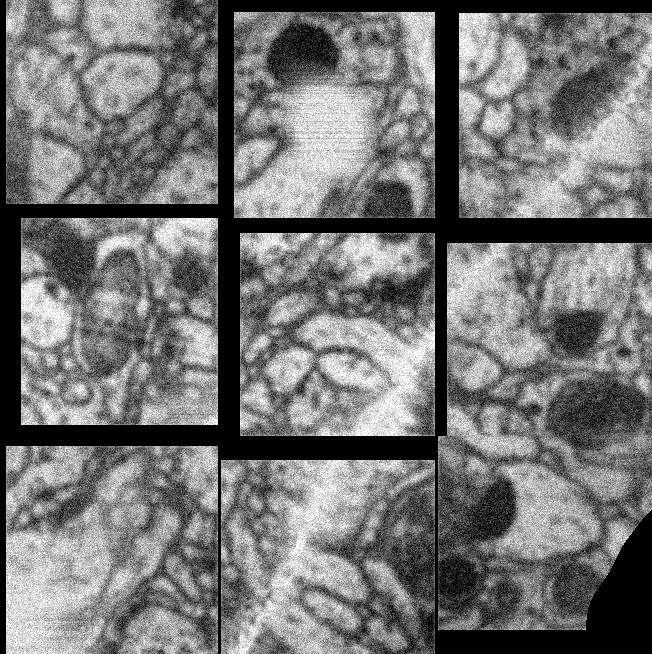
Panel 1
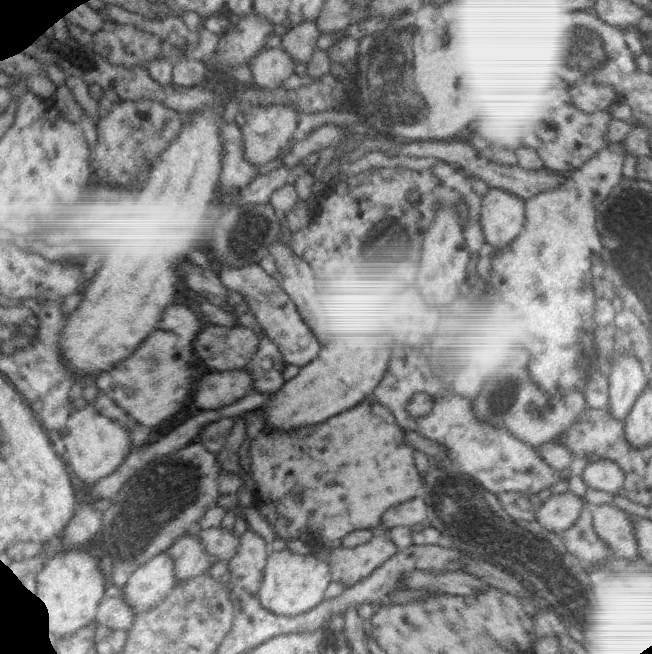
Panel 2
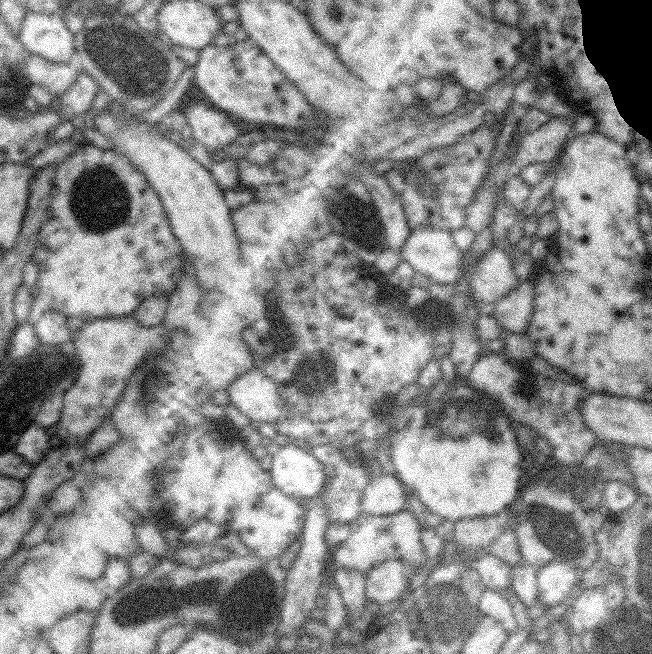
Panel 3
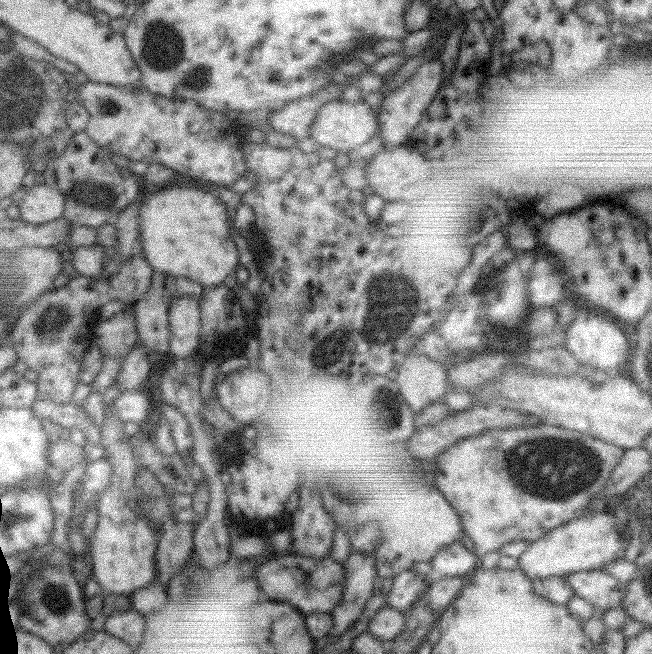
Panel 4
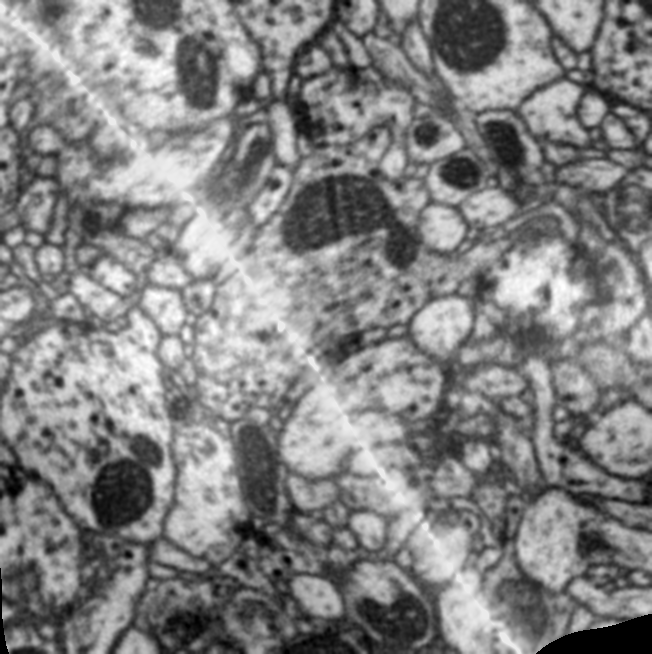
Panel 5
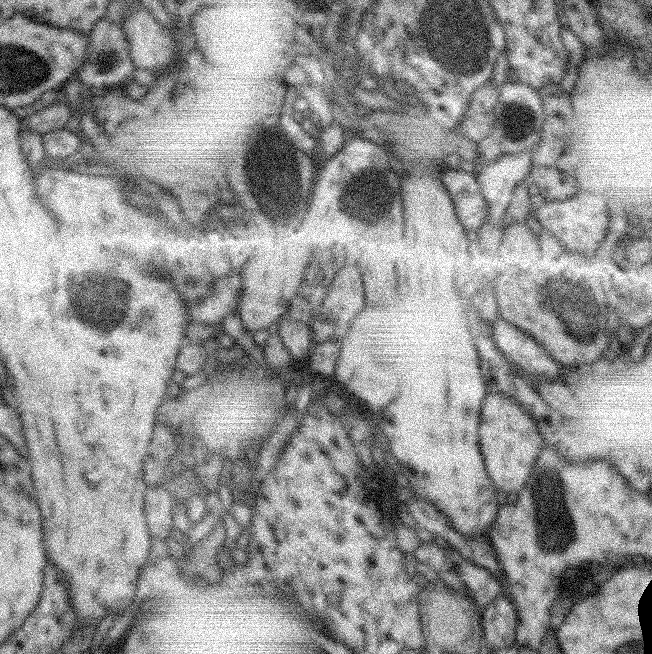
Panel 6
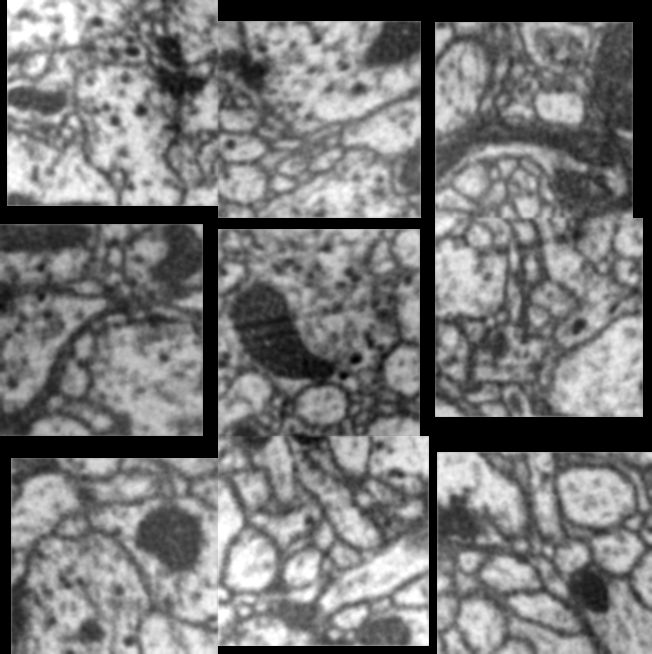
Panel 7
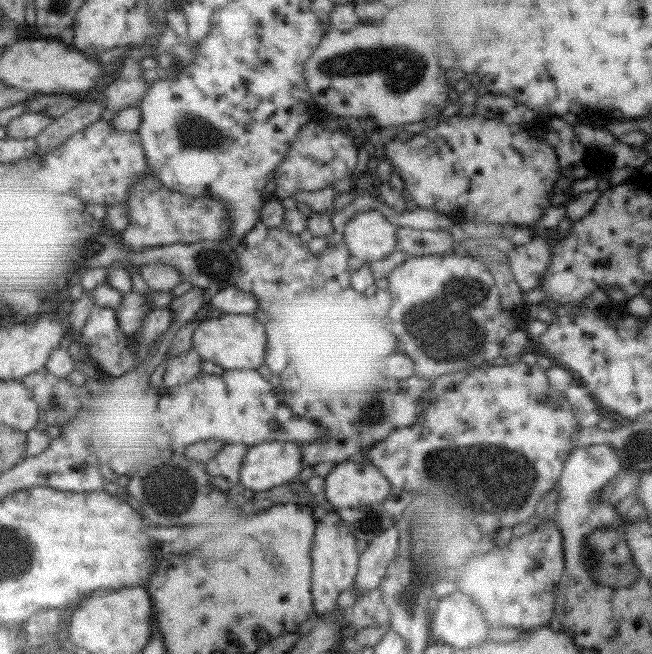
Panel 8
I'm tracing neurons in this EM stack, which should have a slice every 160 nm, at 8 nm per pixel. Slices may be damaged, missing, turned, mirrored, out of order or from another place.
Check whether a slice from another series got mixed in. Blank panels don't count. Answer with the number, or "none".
6

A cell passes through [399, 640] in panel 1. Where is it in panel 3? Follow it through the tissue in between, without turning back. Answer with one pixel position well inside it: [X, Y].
[511, 312]

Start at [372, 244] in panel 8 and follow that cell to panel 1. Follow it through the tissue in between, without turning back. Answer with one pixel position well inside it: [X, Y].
[339, 613]

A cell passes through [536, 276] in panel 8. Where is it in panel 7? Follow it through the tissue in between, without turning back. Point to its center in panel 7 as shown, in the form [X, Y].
[128, 114]

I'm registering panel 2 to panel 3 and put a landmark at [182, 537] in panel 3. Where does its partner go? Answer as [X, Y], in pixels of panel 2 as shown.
[603, 331]

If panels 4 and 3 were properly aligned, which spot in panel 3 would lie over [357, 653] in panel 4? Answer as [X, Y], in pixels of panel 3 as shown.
[12, 468]

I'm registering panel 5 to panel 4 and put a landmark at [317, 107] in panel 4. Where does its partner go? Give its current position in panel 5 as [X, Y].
[146, 348]

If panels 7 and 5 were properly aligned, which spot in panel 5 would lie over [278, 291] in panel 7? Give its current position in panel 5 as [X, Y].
[307, 243]

